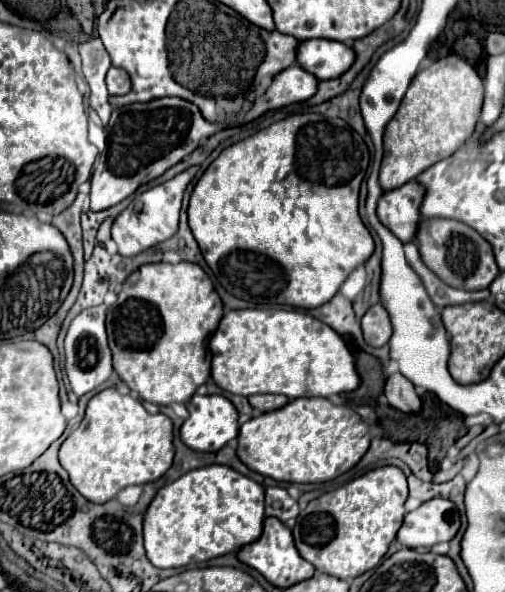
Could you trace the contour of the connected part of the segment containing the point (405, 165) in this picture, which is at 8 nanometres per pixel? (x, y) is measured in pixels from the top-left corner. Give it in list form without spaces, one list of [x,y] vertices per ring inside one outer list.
[[[448,55],[432,63],[428,69],[418,71],[402,99],[398,113],[392,117],[384,133],[384,159],[380,167],[382,189],[396,189],[416,179],[428,167],[436,165],[438,159],[446,159],[460,149],[466,139],[472,137],[478,125],[482,101],[482,77],[458,55]]]

